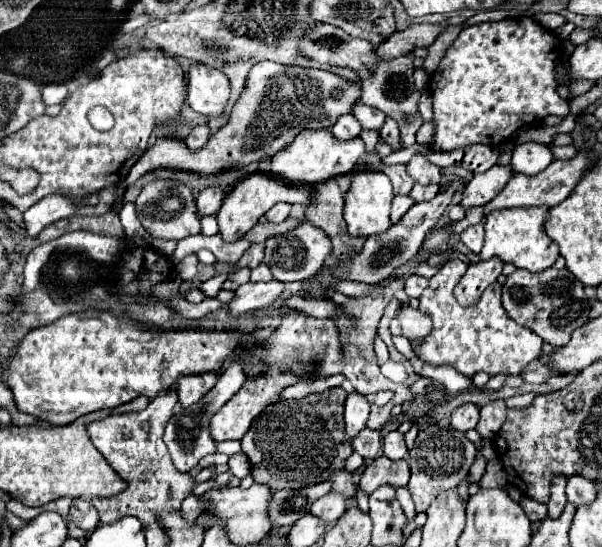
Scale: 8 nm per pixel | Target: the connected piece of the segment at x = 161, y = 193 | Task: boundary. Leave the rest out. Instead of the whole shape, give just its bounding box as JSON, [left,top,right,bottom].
[136,179,202,241]

